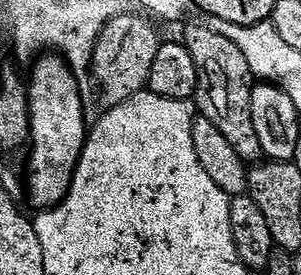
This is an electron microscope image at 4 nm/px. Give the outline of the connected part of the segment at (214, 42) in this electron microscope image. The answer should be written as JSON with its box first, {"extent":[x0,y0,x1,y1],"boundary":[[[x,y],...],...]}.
{"extent":[182,23,264,163],"boundary":[[[196,23],[185,31],[182,44],[190,51],[194,59],[194,67],[198,69],[198,87],[194,104],[199,116],[210,119],[223,137],[230,142],[230,147],[238,151],[238,155],[246,163],[256,163],[264,157],[262,142],[258,139],[258,131],[254,131],[254,115],[250,111],[252,86],[254,78],[250,71],[250,63],[246,63],[246,55],[230,43],[218,31],[210,31],[202,23]]]}

